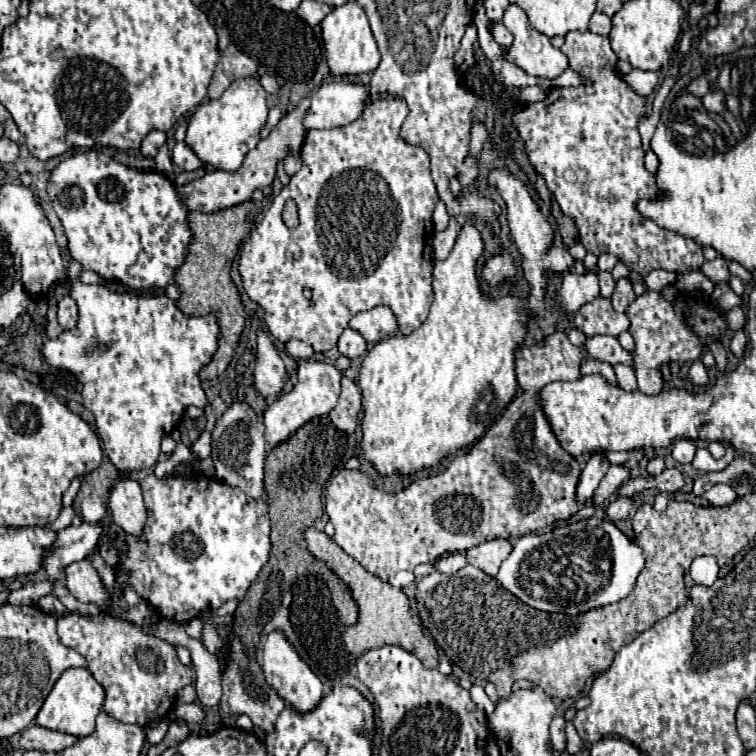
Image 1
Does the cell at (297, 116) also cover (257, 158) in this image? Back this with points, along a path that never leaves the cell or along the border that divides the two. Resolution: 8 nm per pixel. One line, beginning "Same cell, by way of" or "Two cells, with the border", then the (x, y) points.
Same cell, by way of (283, 140)

